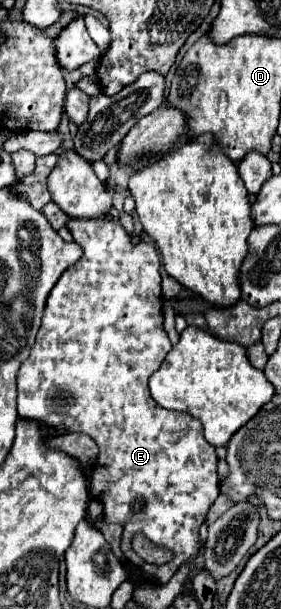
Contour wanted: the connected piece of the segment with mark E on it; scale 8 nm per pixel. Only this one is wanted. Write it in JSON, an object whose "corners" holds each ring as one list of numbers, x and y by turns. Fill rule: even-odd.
{"corners":[[98,219,98,221,68,221,66,227,70,229,72,237,74,237,74,243,82,247,82,257,80,261,76,261,70,269,66,269,62,273,62,277,58,279,58,283,54,285,54,289,50,291,50,297,46,301,46,309,44,309,44,317,42,317,42,325,40,325,40,331,36,335,36,341,30,349,30,355,28,359,22,363,20,371,18,371,18,415,26,421,38,421,46,427,52,427,56,431,56,435,66,435,66,433,84,433,88,437,92,437,98,445,98,457,96,457,96,463,92,467,92,471,88,473,88,481,90,481,90,497,100,501,102,507,104,507,104,521,106,523,122,523,124,525,124,533,122,533,122,553,124,557,136,565,148,579,152,579,154,583,158,585,164,585,170,581,170,577,184,565,188,563,190,559,194,559,198,555,198,549,200,549,200,537,198,537,198,531,202,527,202,523,206,521,206,513,210,509,210,505,216,501,218,493,220,493,220,479,218,479,218,471,216,471,216,465,218,465,218,457,216,457,216,451,214,447,204,439,204,433,202,433,202,425,182,413,182,411,166,411,162,409,152,397,150,397,150,391,148,391,148,377,162,365,164,357,168,355,168,351,172,349,172,343,164,331,164,317,162,317,162,293,160,293,160,257,156,253,156,247,152,243,144,243,140,241,138,245,132,245,130,243,130,235,126,233,126,229,120,225,118,219],[142,497,146,501,144,509,140,513,132,513,132,503,134,499],[134,533,144,533,150,541,154,541,156,545,160,547,168,547,174,551,174,559,166,565,152,565,152,563,146,563,142,561,134,551,132,551,132,535]]}

